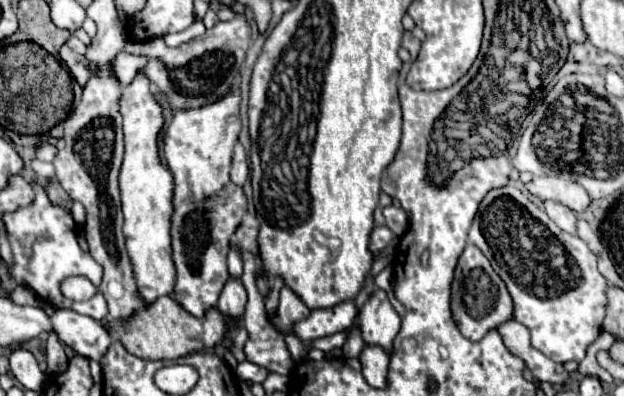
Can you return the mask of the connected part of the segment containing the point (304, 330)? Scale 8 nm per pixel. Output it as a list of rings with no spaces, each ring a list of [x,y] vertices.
[[[345,300],[333,308],[323,308],[323,310],[313,310],[309,318],[305,318],[301,324],[297,324],[297,336],[303,342],[331,336],[337,332],[347,330],[357,316],[355,300]]]

